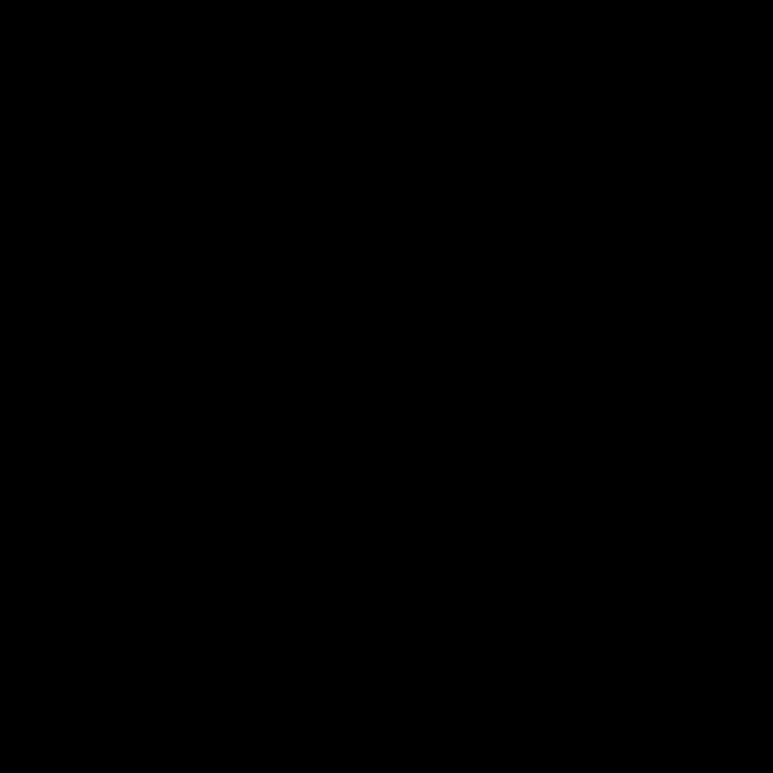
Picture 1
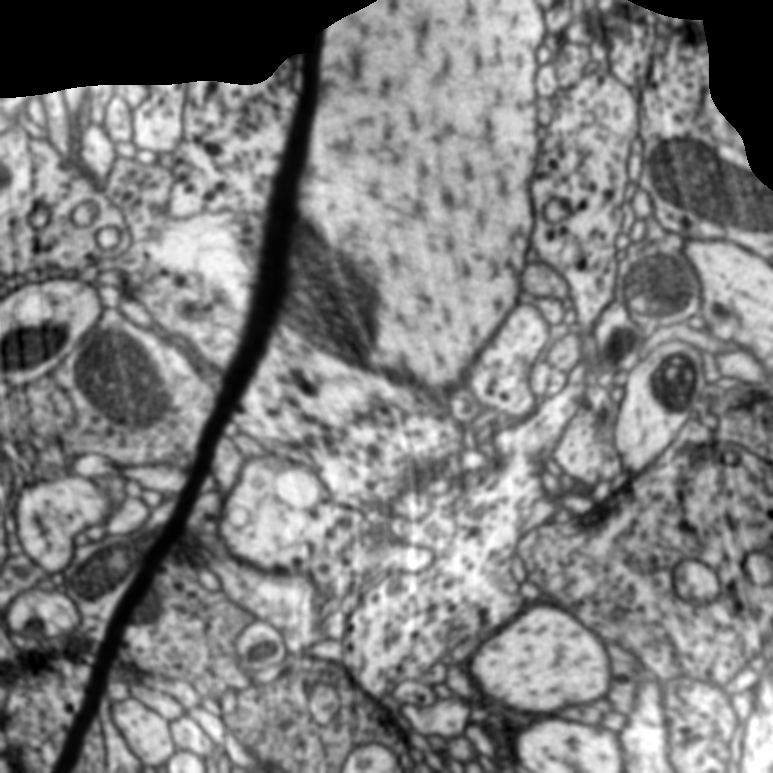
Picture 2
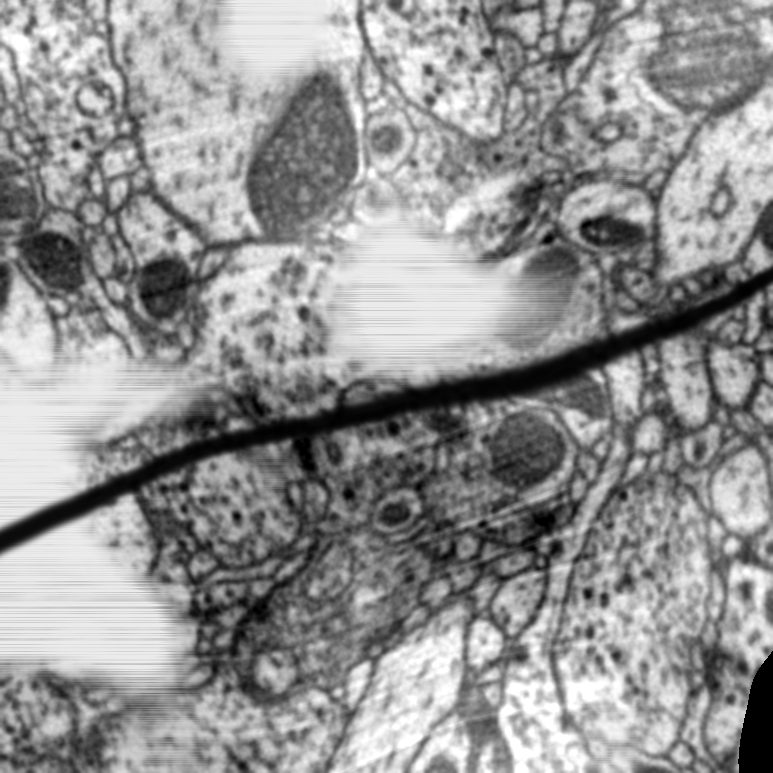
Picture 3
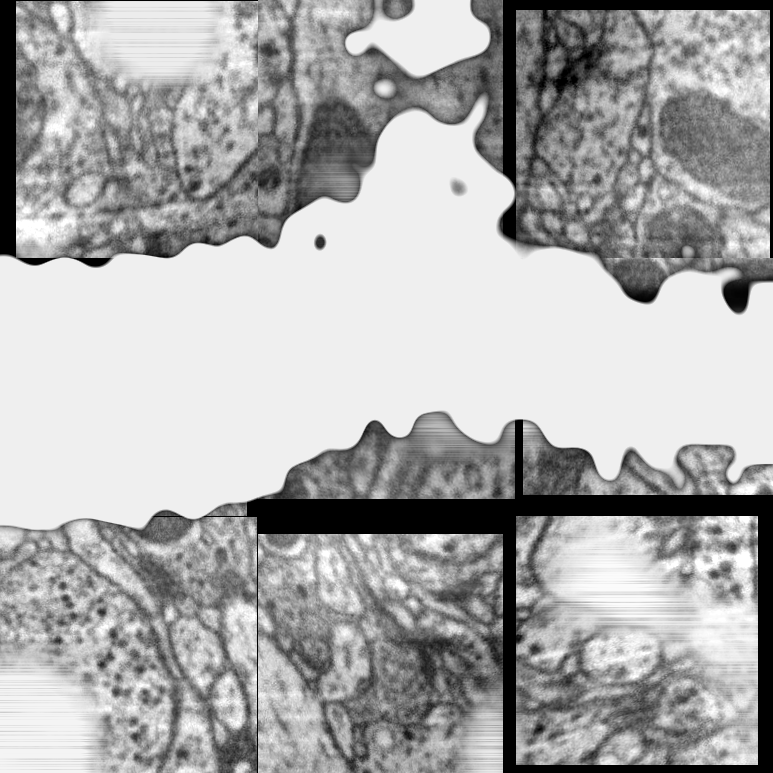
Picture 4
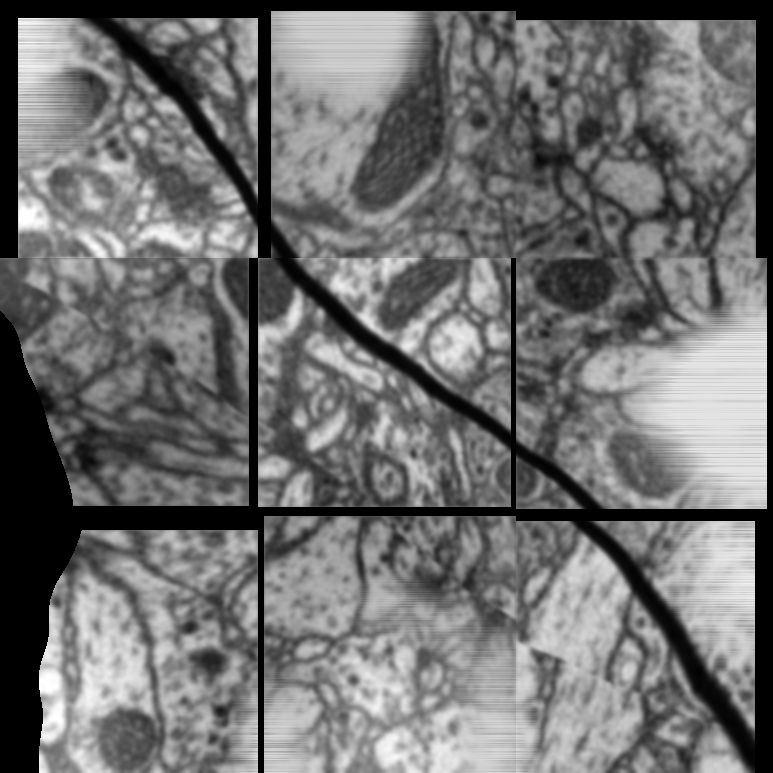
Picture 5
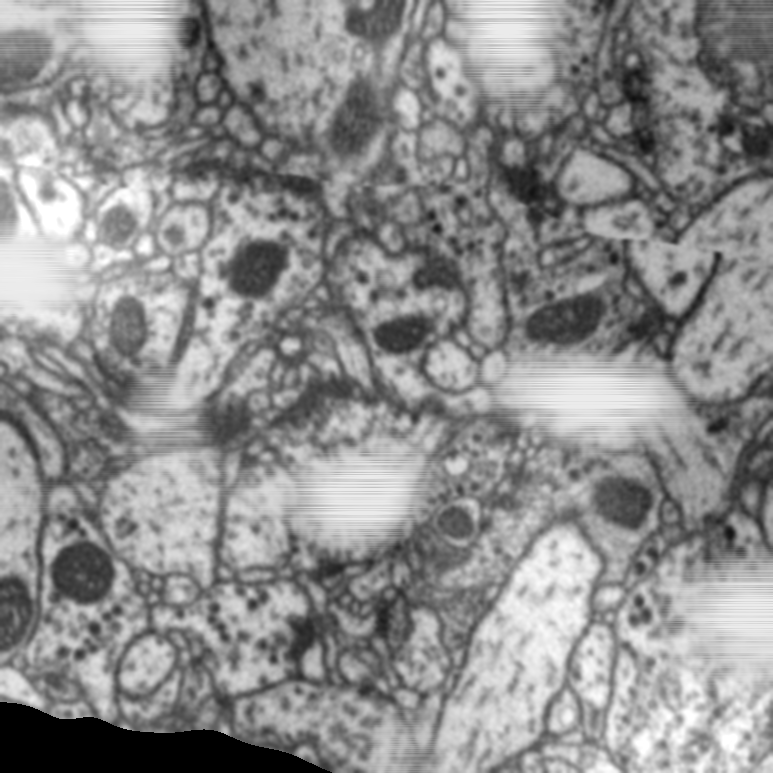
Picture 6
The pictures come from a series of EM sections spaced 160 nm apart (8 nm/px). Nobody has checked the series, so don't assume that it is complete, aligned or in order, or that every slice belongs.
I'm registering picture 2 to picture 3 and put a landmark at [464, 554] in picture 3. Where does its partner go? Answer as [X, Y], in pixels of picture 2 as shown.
[205, 691]

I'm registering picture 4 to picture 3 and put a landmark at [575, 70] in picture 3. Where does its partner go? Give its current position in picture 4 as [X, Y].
[105, 115]

